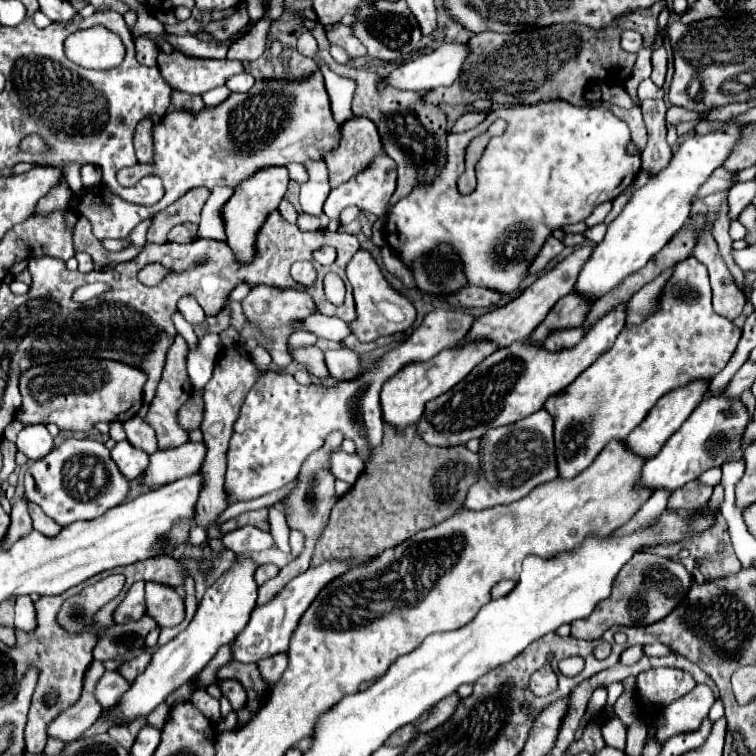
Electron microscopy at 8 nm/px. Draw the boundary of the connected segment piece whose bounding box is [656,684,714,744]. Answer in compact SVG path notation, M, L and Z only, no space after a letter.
M696 684L692 692L688 692L684 698L678 698L660 712L656 740L664 744L672 734L696 730L696 726L700 726L702 718L708 714L712 704L714 704L714 694L710 686Z

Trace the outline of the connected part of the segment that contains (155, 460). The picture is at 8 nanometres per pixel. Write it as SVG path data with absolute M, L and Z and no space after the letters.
M186 442L184 446L172 450L158 450L156 454L150 456L150 464L140 476L142 484L148 488L158 488L180 478L186 478L190 474L196 474L196 470L200 470L204 454L206 454L204 442L202 444Z

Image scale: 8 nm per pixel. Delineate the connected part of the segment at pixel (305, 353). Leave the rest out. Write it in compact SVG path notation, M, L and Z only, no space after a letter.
M300 346L300 348L292 348L290 350L290 356L300 362L302 366L306 366L306 370L314 376L320 376L320 378L326 378L328 376L328 370L324 366L324 356L322 356L322 350L318 346Z

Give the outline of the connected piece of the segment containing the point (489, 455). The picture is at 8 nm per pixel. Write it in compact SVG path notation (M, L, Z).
M538 410L536 414L532 414L524 420L518 420L514 424L508 424L502 428L488 430L488 434L484 434L484 438L480 440L480 466L482 466L480 480L468 490L468 498L464 500L464 506L462 506L466 510L486 510L486 508L492 508L498 504L516 502L516 500L524 498L538 484L554 480L556 478L556 458L554 458L552 416L548 414L548 410Z

